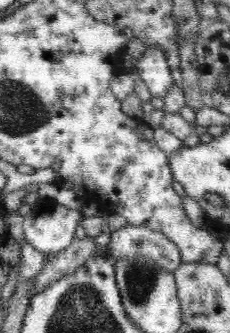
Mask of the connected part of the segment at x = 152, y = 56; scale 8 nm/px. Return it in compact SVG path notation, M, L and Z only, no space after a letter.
M147 47L133 71L140 77L152 96L164 97L175 83L170 66L161 49Z

